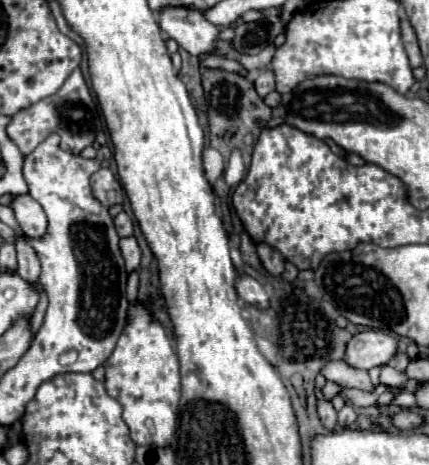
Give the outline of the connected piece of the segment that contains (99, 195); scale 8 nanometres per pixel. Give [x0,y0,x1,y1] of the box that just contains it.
[91,167,123,207]

